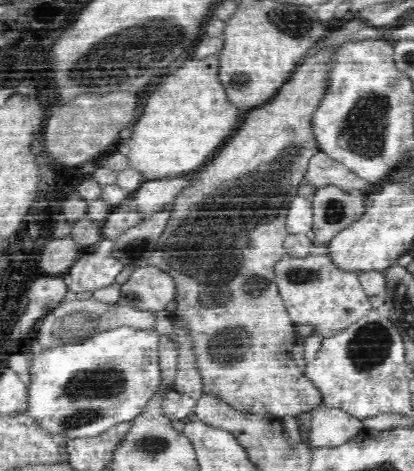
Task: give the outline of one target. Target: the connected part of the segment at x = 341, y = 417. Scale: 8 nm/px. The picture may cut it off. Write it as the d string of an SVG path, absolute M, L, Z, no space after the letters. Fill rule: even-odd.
M319 404L311 411L310 439L307 441L313 451L317 446L337 446L347 443L360 427L356 420L338 407Z

